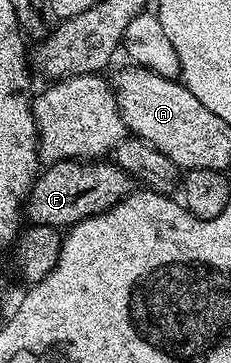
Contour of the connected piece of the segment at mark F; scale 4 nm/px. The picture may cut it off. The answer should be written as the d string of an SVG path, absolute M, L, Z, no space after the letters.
M108 159L54 161L47 168L37 176L24 202L24 213L32 225L49 225L64 231L82 219L106 212L134 192L133 178Z

